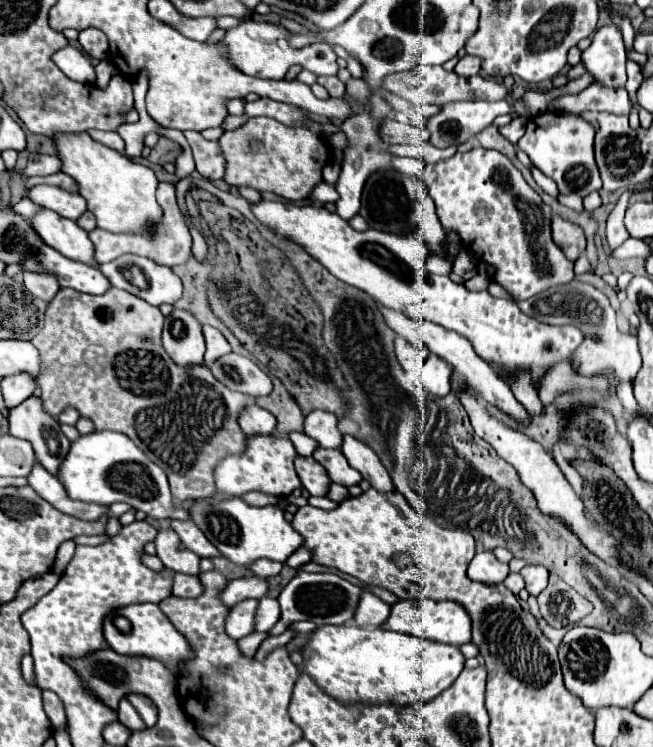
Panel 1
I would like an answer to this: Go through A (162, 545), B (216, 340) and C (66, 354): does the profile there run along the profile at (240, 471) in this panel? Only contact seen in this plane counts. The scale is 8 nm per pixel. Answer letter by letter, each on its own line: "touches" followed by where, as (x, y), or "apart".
A: apart
B: apart
C: touches (223, 458)

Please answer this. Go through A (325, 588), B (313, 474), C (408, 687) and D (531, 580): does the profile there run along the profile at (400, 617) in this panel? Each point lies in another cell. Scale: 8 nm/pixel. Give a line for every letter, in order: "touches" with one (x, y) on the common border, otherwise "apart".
A: apart
B: apart
C: touches (419, 637)
D: apart

